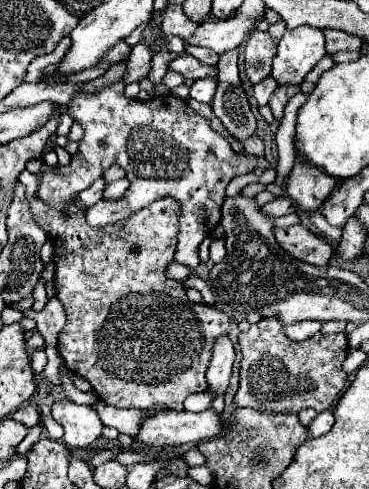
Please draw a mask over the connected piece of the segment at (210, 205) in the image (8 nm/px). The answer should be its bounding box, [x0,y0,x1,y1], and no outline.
[41,81,263,269]

